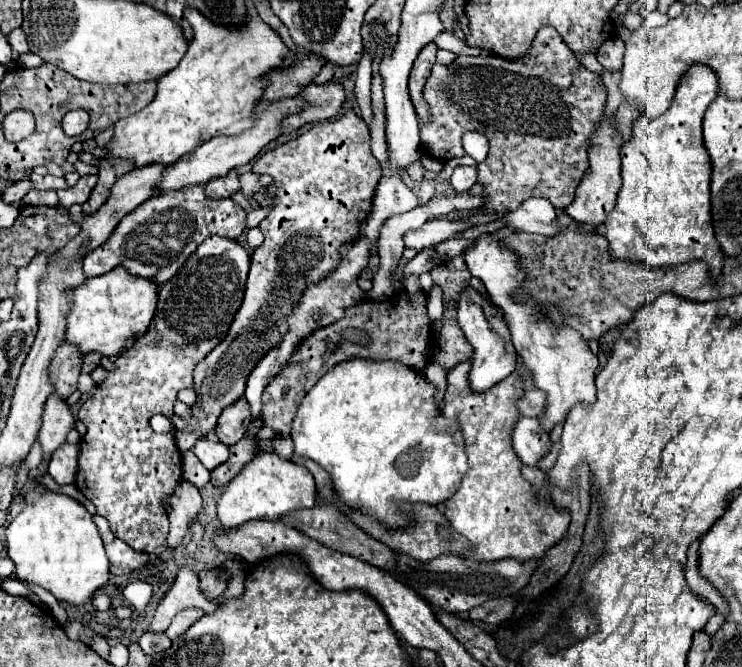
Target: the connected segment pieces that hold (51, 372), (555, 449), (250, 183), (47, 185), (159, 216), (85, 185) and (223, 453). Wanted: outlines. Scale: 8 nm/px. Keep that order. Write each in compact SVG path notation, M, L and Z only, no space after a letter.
M66 342L60 344L48 366L48 378L54 386L54 392L60 398L66 400L76 390L80 366L82 366L82 354L76 350L76 346L68 346Z
M557 441L553 447L551 448L550 452L538 463L538 468L543 471L548 471L556 462L556 458L558 456L558 452L560 451L560 441Z
M248 172L248 174L242 174L242 176L240 176L240 192L242 192L244 196L254 198L256 192L264 192L264 190L266 190L266 188L262 188L262 186L258 184L254 172Z
M30 174L30 180L32 180L32 186L38 188L38 190L58 190L58 188L68 186L64 178L58 178L58 176L52 176L52 174L46 174L46 176Z
M182 190L180 194L162 194L160 198L146 200L130 212L112 232L112 236L84 258L86 276L102 276L116 266L124 266L132 276L148 278L162 286L168 282L186 258L208 236L222 236L236 240L244 232L246 212L230 198L208 200L204 190Z
M90 174L90 176L82 176L76 186L72 188L66 188L66 190L58 190L58 200L60 200L60 206L64 208L70 208L72 204L84 204L92 192L96 184L96 176Z
M202 438L194 444L192 452L198 456L198 460L208 468L214 470L216 466L220 466L222 462L228 460L228 446L224 446L220 440L210 440L210 438Z

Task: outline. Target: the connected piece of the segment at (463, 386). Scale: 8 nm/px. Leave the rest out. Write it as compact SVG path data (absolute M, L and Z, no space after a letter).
M468 362L458 364L448 374L442 416L456 420L462 430L468 470L456 498L446 502L448 528L438 526L438 534L442 540L450 540L454 530L468 538L472 548L458 554L460 558L478 562L496 562L504 558L514 558L518 562L542 560L544 554L556 546L556 542L560 542L568 530L568 512L560 512L554 506L544 506L544 502L534 498L532 486L528 486L520 474L522 462L516 458L510 440L512 426L518 418L512 398L516 398L520 390L522 382L516 372L500 382L500 386L494 386L484 394L472 394L472 390L468 390Z

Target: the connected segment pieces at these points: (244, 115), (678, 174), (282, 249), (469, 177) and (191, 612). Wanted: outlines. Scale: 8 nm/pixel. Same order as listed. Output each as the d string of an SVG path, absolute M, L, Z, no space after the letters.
M192 8L184 10L184 18L194 30L194 40L190 42L188 52L174 70L158 80L154 102L150 102L144 110L114 124L114 138L106 146L106 158L126 158L132 160L136 168L144 168L148 164L172 166L176 160L192 154L212 136L238 134L240 130L244 130L244 126L248 126L248 114L252 114L256 100L262 96L262 78L268 74L268 70L280 66L280 62L288 54L288 48L284 46L280 36L258 18L256 10L248 14L248 24L242 26L242 30L238 32L228 30L226 26L210 24L198 10Z
M694 66L684 74L676 88L676 98L668 114L658 118L644 118L644 114L632 124L632 140L622 146L622 188L616 198L614 210L604 222L604 236L610 242L610 258L626 260L634 264L648 264L654 268L672 268L684 262L702 260L708 264L712 278L722 276L724 254L716 246L712 216L710 216L710 156L702 144L702 118L708 104L718 96L716 74L708 66Z
M346 110L336 120L316 124L302 136L262 154L254 164L254 172L262 172L274 178L274 206L258 226L264 234L264 244L252 254L244 302L228 330L228 338L224 338L224 342L220 342L220 346L216 346L216 350L212 350L212 354L208 354L208 358L196 366L194 392L198 402L192 406L194 420L184 420L190 424L190 432L210 432L216 426L222 408L236 402L244 394L246 380L252 370L288 334L288 316L294 312L296 302L300 302L306 286L316 284L334 272L342 260L340 248L352 244L360 236L360 226L370 214L372 196L382 176L380 164L370 152L368 126L354 110Z
M456 166L450 178L454 192L466 192L476 182L476 166Z
M186 608L186 610L178 612L178 614L174 616L172 624L168 626L166 636L168 636L170 640L178 638L178 636L180 636L180 634L184 634L184 632L186 632L186 630L196 622L196 620L200 620L204 614L206 614L206 612L204 612L204 610L200 610L200 608Z

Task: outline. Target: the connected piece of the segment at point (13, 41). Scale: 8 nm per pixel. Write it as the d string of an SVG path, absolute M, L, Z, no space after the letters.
M22 28L12 30L12 34L8 34L8 42L10 42L12 50L14 50L14 52L18 52L18 54L28 54L28 52L30 52L30 50L28 50L28 42L26 42L26 36L24 36Z

